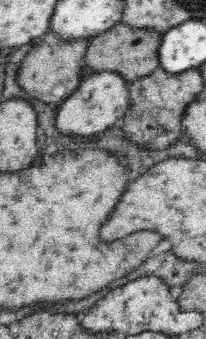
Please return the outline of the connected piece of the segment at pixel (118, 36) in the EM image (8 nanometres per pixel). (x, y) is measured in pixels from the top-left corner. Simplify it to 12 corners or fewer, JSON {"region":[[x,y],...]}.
{"region":[[120,21],[92,37],[86,74],[128,83],[161,67],[165,32]]}

